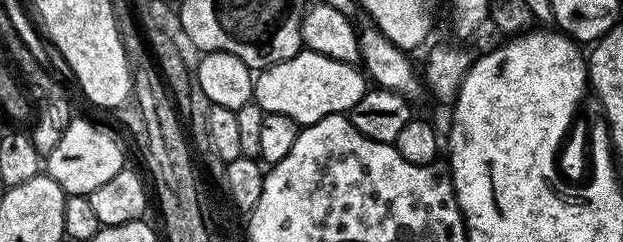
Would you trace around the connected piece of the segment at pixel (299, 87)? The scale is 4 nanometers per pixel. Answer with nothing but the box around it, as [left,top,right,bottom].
[253,51,368,127]

